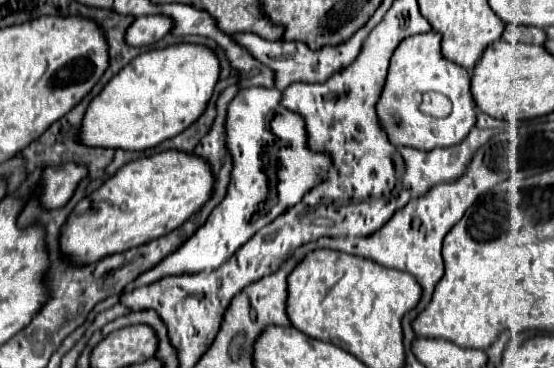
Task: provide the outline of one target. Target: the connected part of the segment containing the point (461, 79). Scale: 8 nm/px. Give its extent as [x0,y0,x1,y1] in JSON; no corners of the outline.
[375,32,475,150]

